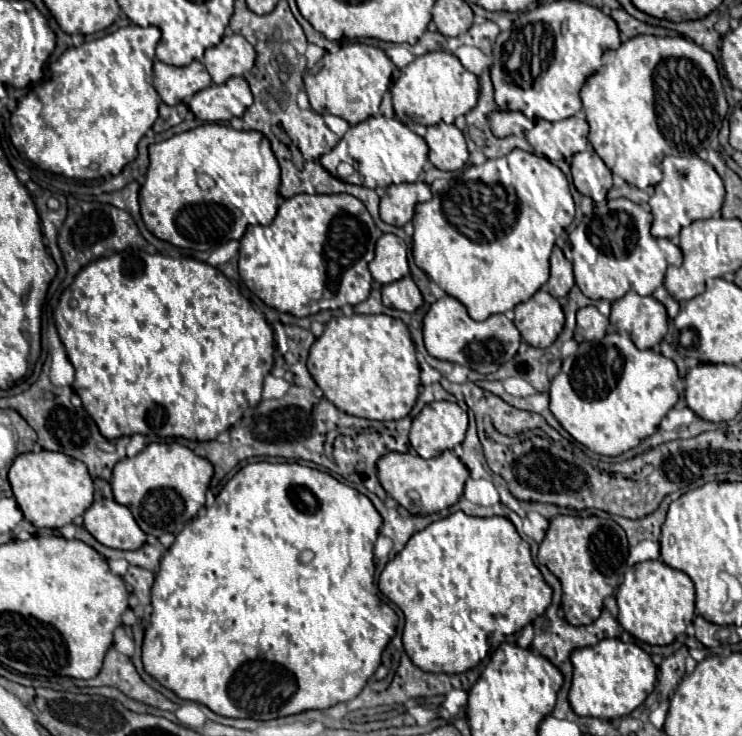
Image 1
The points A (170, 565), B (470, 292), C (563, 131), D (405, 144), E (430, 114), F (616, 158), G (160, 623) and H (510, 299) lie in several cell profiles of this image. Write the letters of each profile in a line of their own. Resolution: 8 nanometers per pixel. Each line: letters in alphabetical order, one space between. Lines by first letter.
A G
B H
C
D
E
F

